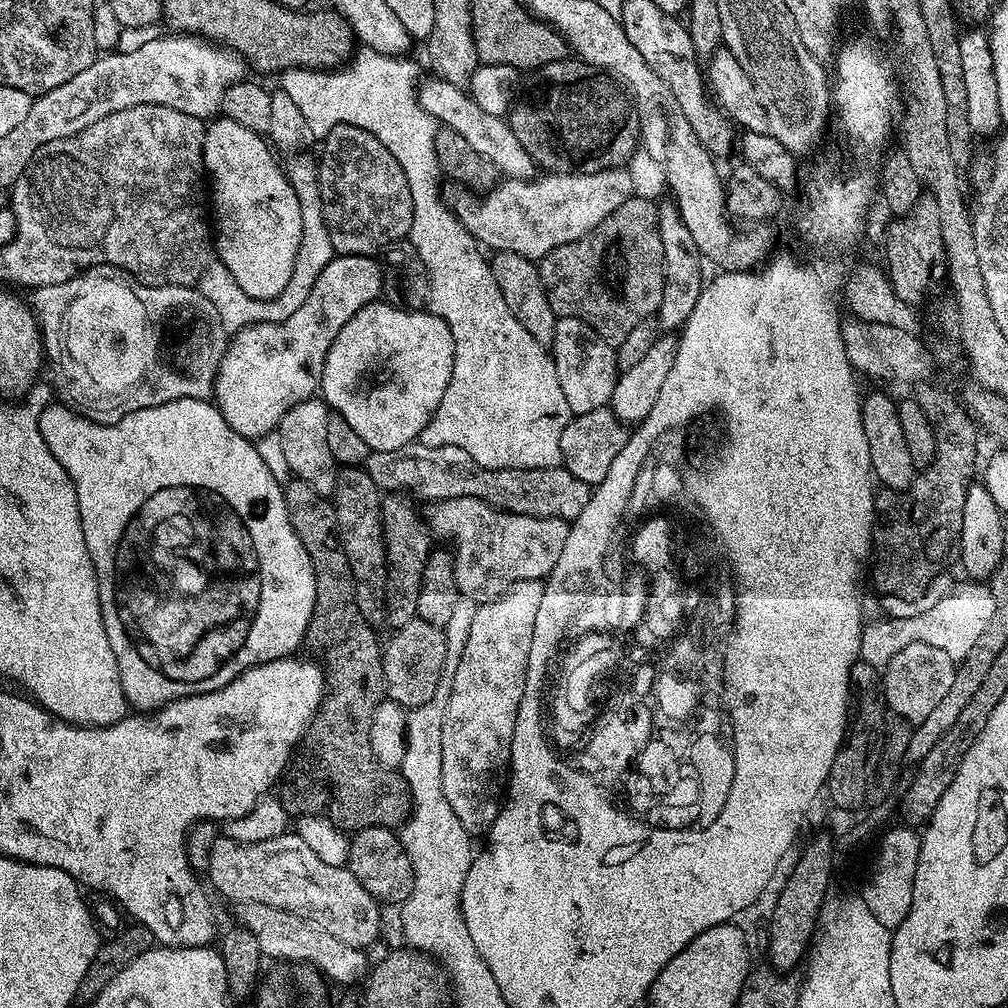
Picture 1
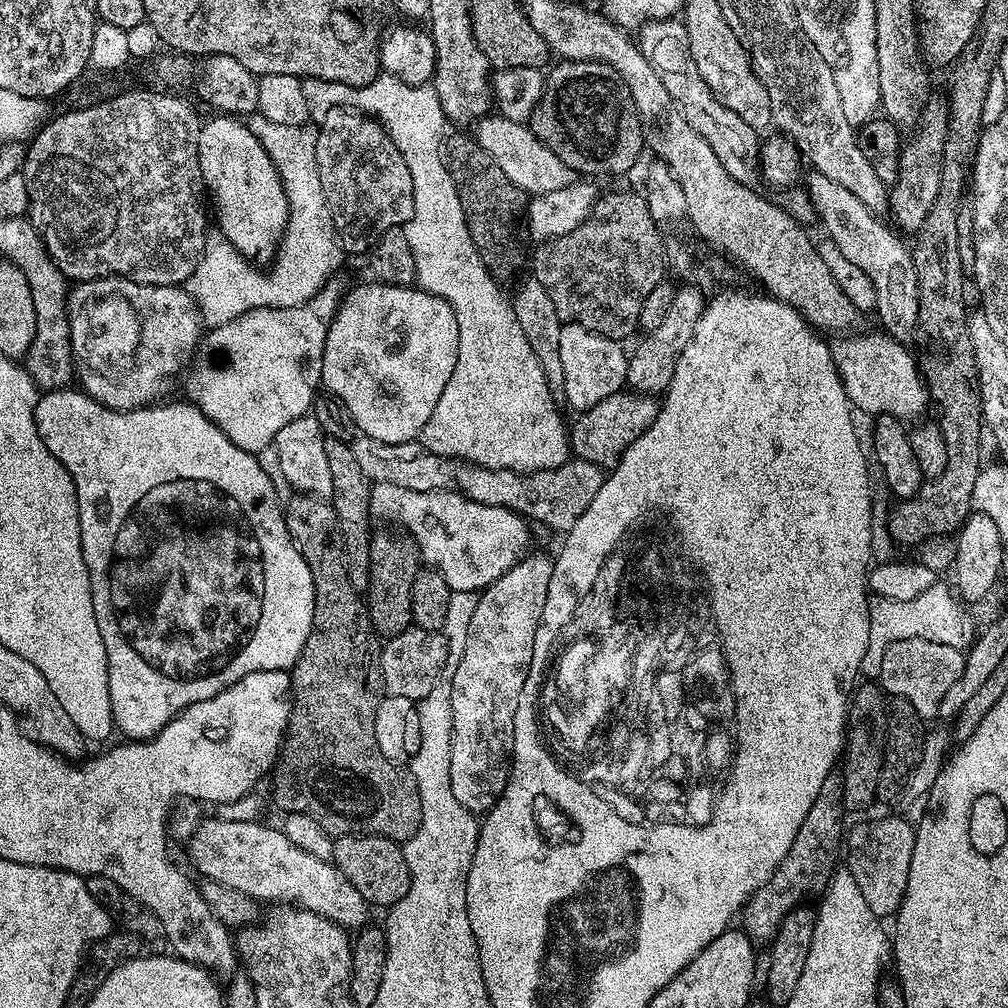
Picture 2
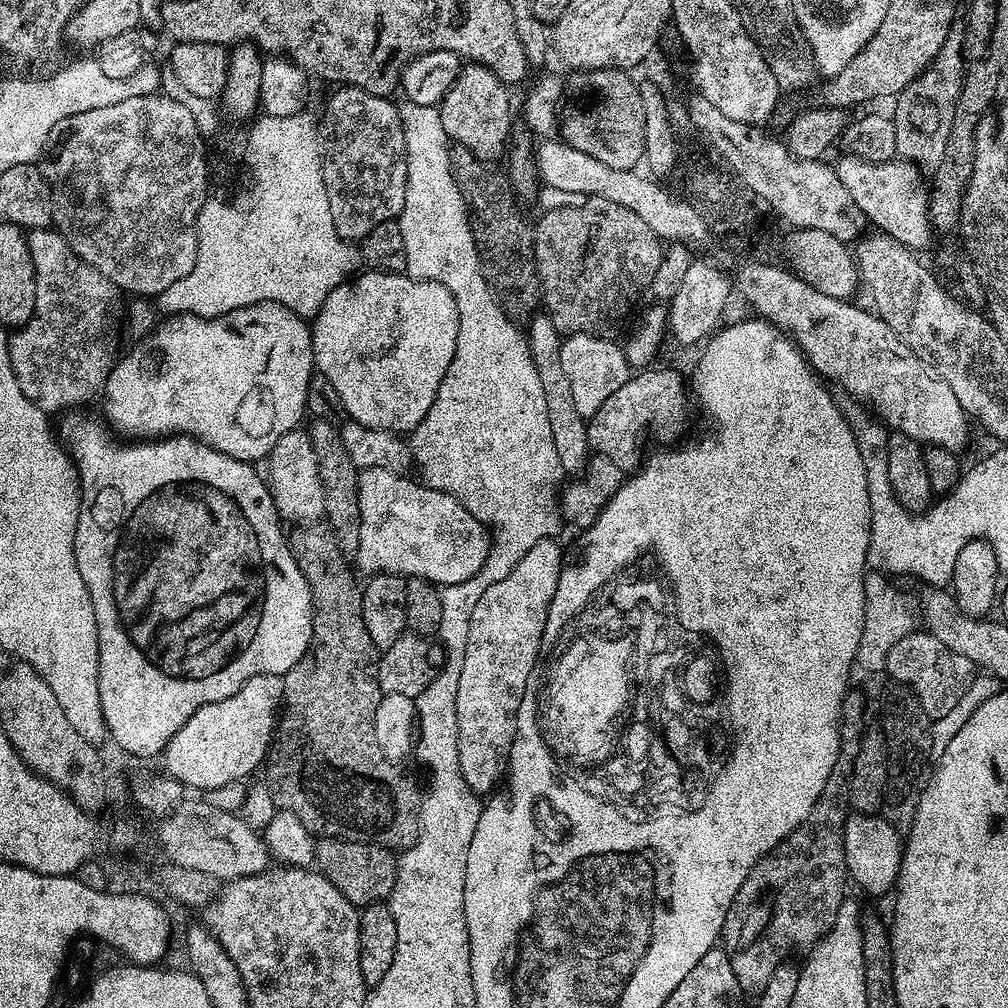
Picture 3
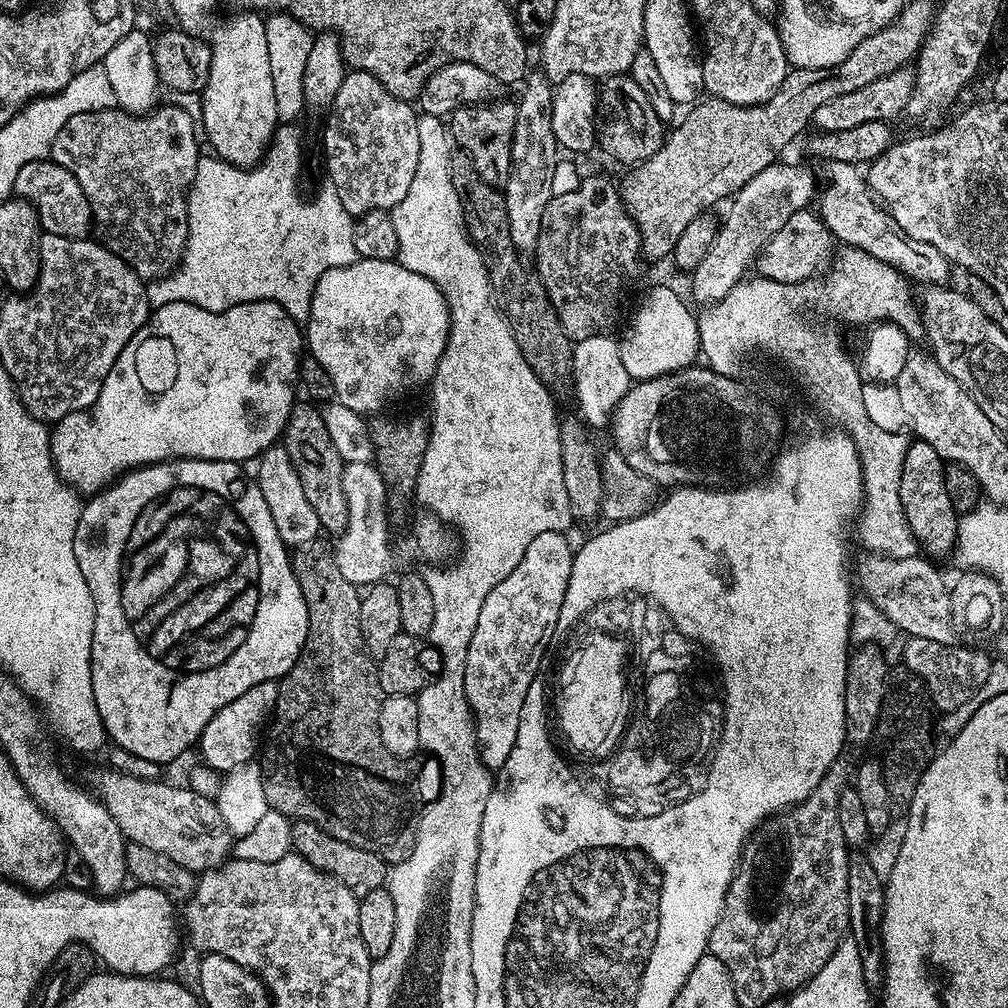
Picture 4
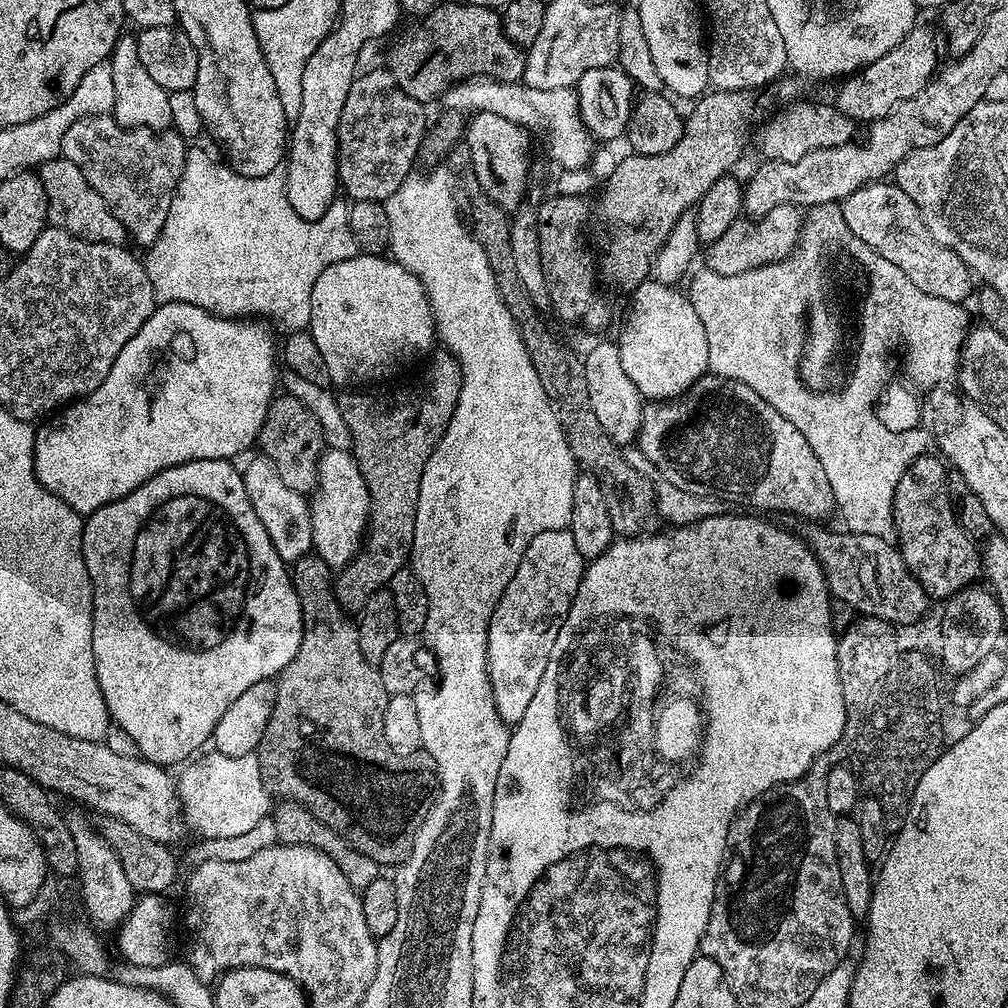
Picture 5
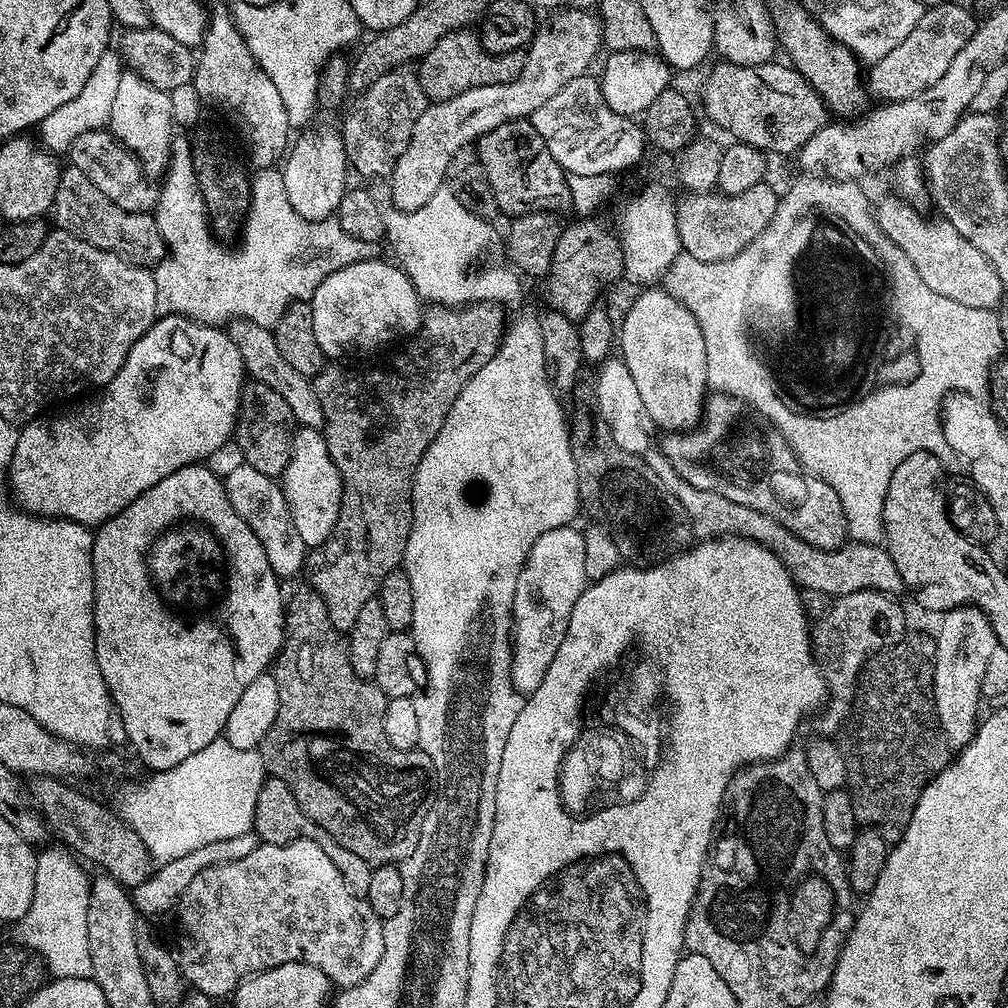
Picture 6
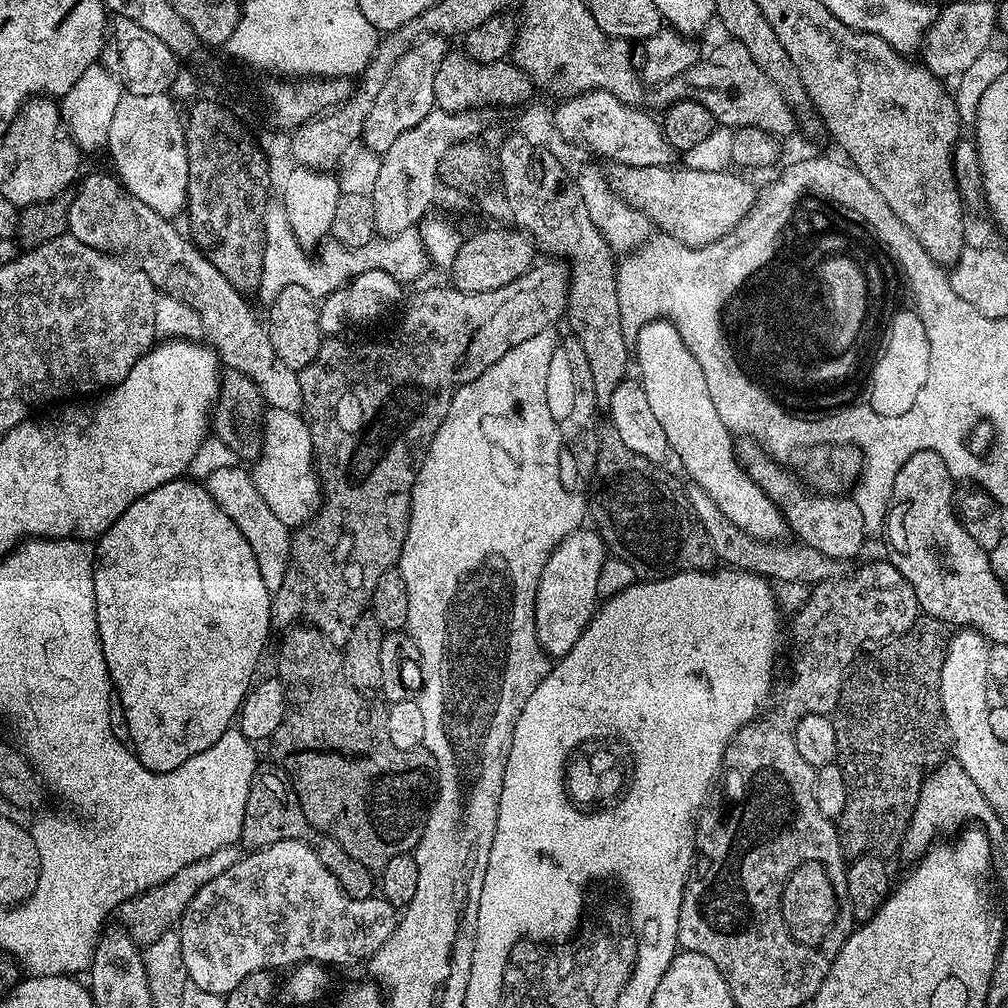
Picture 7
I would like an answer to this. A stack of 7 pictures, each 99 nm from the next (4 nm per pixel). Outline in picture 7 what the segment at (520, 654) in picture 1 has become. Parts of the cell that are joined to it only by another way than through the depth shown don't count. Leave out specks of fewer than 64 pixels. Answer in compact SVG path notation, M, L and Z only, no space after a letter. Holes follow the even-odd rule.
M581 526L562 538L550 554L536 587L534 622L540 647L549 657L566 655L578 642L598 607L598 570L606 559L606 545L600 533Z

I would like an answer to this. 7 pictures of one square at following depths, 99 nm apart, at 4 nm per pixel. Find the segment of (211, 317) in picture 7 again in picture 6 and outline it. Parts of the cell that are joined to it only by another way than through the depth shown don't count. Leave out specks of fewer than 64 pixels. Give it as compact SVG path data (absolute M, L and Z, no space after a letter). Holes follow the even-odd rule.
M68 166L60 173L58 190L54 194L51 215L56 216L55 227L61 232L74 234L90 246L98 246L107 252L113 252L123 260L141 266L155 266L164 259L166 249L164 239L156 225L155 215L146 212L127 212L122 210L82 170ZM233 319L230 324L230 335L242 354L245 373L252 380L262 382L270 386L270 390L275 390L285 400L286 406L290 406L293 421L297 425L323 429L322 402L318 402L318 394L314 390L312 380L298 374L298 370L294 370L294 366L290 366L286 358L282 358L282 350L278 350L275 331L258 326L258 322Z

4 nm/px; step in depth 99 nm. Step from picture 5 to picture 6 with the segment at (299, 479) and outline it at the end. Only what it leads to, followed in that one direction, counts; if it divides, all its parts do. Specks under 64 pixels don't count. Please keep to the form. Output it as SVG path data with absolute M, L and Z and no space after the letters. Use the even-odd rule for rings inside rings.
M252 380L245 383L244 391L240 393L239 423L244 428L244 437L239 437L239 444L245 452L245 458L254 470L273 478L283 477L284 467L292 456L292 438L294 435L294 421L290 406L285 400L270 390L262 382Z

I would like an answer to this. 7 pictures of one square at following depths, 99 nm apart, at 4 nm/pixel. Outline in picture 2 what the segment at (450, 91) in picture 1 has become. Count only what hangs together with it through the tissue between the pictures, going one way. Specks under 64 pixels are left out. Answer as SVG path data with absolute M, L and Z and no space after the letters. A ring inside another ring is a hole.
M489 114L476 121L474 125L474 138L482 146L482 150L486 150L486 154L490 154L490 158L494 158L494 162L498 162L498 170L502 170L502 174L506 174L506 178L510 178L510 182L514 182L514 186L518 186L521 192L529 197L550 194L550 190L562 190L574 183L572 168L566 166L566 162L562 162L562 158L558 158L558 154L554 154L554 150L550 150L550 146L546 146L539 140L532 133L532 129L528 124L510 122L510 118L505 116Z

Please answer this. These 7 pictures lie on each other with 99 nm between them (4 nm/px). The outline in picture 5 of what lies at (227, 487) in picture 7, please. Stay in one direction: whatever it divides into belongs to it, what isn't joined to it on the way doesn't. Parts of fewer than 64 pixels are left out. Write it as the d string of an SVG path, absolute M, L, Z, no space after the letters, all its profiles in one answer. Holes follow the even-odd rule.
M259 454L251 468L243 474L246 486L246 498L250 498L250 506L254 506L254 514L258 514L258 522L266 526L266 534L270 534L270 542L274 542L274 550L286 562L294 562L298 558L309 555L312 547L312 514L310 504L301 493L290 490L282 478L278 478L278 469L273 460Z

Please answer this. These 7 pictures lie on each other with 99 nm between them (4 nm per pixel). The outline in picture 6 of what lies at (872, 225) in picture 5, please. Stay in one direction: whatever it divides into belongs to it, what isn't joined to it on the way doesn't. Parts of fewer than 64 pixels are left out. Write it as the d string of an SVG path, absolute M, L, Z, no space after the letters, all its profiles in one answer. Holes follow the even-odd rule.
M891 198L878 204L880 227L887 234L888 240L898 246L914 262L914 270L934 290L934 294L942 294L942 298L950 298L954 302L962 302L962 306L975 308L997 307L1006 289L1002 286L1002 278L998 278L998 270L984 257L980 250L974 250L954 226L947 222L935 224L923 216L919 207L913 206L899 198Z

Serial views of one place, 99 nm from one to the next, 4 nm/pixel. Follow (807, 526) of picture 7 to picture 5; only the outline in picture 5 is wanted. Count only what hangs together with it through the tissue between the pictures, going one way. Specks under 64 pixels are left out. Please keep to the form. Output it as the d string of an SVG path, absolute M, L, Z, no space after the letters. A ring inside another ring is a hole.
M706 374L698 382L691 384L678 399L645 403L644 413L640 419L638 447L646 458L650 458L650 462L654 462L654 466L662 474L662 478L666 478L666 482L674 482L674 486L678 486L678 490L686 490L695 496L706 496L721 501L725 505L745 504L748 507L745 509L759 510L761 513L789 512L792 516L805 516L806 519L812 520L808 522L827 521L824 519L830 514L833 515L836 506L836 499L830 490L830 478L826 478L826 470L822 466L818 454L814 454L814 450L810 450L810 442L806 442L805 436L794 427L794 422L790 422L790 418L782 418L782 414L778 414L778 410L774 410L774 406L770 406L770 402L765 402L762 394L754 394L754 390L750 390L750 386L737 380Z

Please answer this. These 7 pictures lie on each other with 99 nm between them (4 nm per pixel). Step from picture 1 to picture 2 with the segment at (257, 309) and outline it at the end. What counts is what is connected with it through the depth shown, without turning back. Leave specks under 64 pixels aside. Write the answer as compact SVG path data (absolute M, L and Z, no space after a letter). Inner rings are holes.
M260 111L247 117L250 134L262 142L266 154L274 162L288 199L288 225L276 249L269 272L259 272L246 257L219 234L204 238L204 253L194 274L186 281L186 291L194 298L200 319L209 329L222 326L255 308L289 308L305 304L328 280L337 275L346 253L336 238L330 206L322 194L322 178L318 178L316 157L317 129L311 123L285 126L270 122Z

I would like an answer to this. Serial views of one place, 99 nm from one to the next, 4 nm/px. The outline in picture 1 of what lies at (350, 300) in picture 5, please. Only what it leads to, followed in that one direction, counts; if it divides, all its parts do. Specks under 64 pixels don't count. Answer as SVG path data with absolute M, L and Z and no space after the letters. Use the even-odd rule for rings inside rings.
M396 302L384 303L362 306L338 330L338 338L334 338L326 354L324 373L318 381L324 403L335 415L346 418L354 434L373 452L398 450L398 446L419 441L422 430L442 402L442 394L446 394L446 386L450 386L454 370L454 338L442 318L427 310L405 308Z

